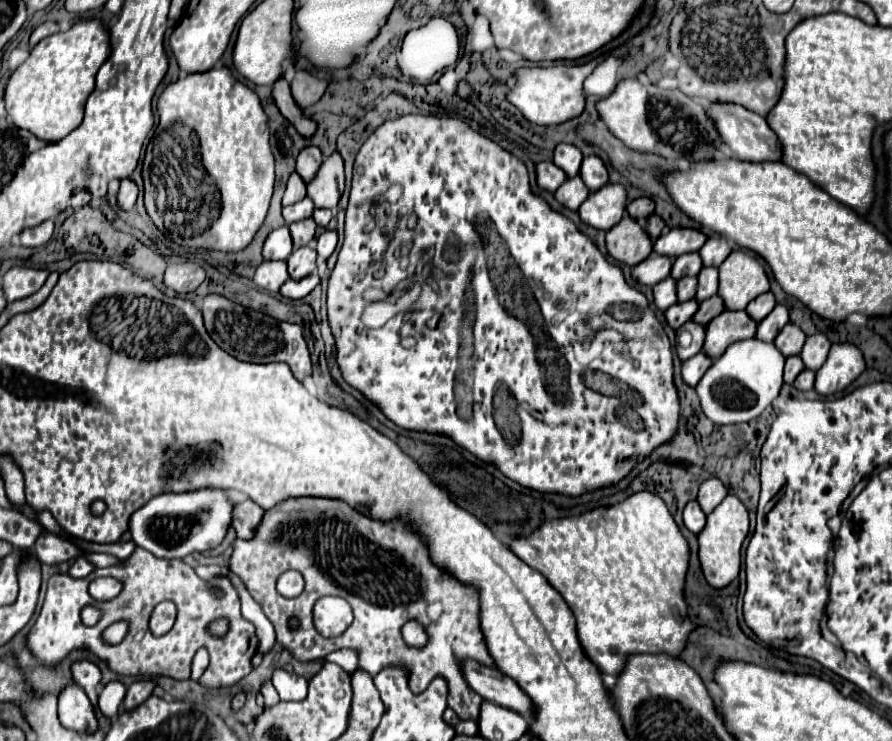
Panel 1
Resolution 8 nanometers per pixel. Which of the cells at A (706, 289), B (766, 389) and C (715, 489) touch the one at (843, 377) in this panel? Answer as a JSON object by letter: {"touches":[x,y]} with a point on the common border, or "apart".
{"A":"apart","B":"apart","C":"apart"}

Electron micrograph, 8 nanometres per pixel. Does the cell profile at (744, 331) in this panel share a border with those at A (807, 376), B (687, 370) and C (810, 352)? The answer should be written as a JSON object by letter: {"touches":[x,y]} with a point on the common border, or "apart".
{"A":"apart","B":{"touches":[706,355]},"C":"apart"}

